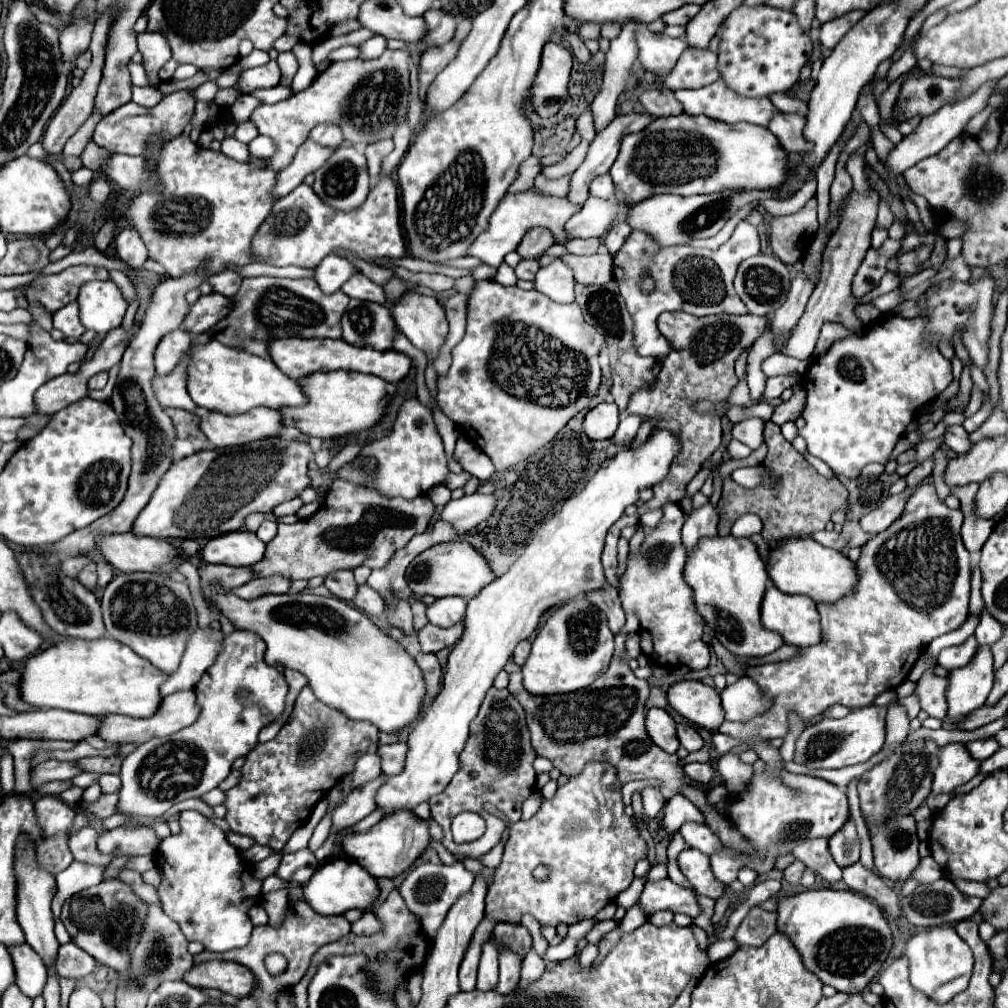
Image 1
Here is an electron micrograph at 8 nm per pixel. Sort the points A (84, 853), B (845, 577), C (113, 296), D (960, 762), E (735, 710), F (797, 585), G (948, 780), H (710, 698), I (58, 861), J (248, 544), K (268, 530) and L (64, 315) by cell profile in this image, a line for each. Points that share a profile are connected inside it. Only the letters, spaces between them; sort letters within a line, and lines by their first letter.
A
B F
C
D G
E
H
I
J
K
L

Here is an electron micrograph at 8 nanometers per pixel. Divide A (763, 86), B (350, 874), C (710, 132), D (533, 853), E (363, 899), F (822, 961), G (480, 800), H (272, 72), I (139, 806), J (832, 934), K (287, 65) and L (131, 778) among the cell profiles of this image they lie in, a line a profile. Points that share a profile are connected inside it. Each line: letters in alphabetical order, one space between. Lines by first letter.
A
B E
C
D
F J
G
H
I L
K

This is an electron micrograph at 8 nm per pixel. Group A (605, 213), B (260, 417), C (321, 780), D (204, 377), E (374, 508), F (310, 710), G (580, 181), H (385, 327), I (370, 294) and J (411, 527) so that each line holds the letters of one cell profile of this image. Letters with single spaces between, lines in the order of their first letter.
A
B
C F
D
E J
G
H
I

